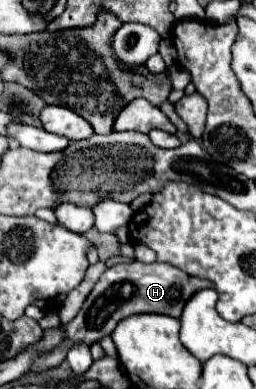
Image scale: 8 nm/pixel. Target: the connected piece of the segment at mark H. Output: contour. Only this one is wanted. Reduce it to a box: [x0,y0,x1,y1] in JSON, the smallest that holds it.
[29,261,211,373]

